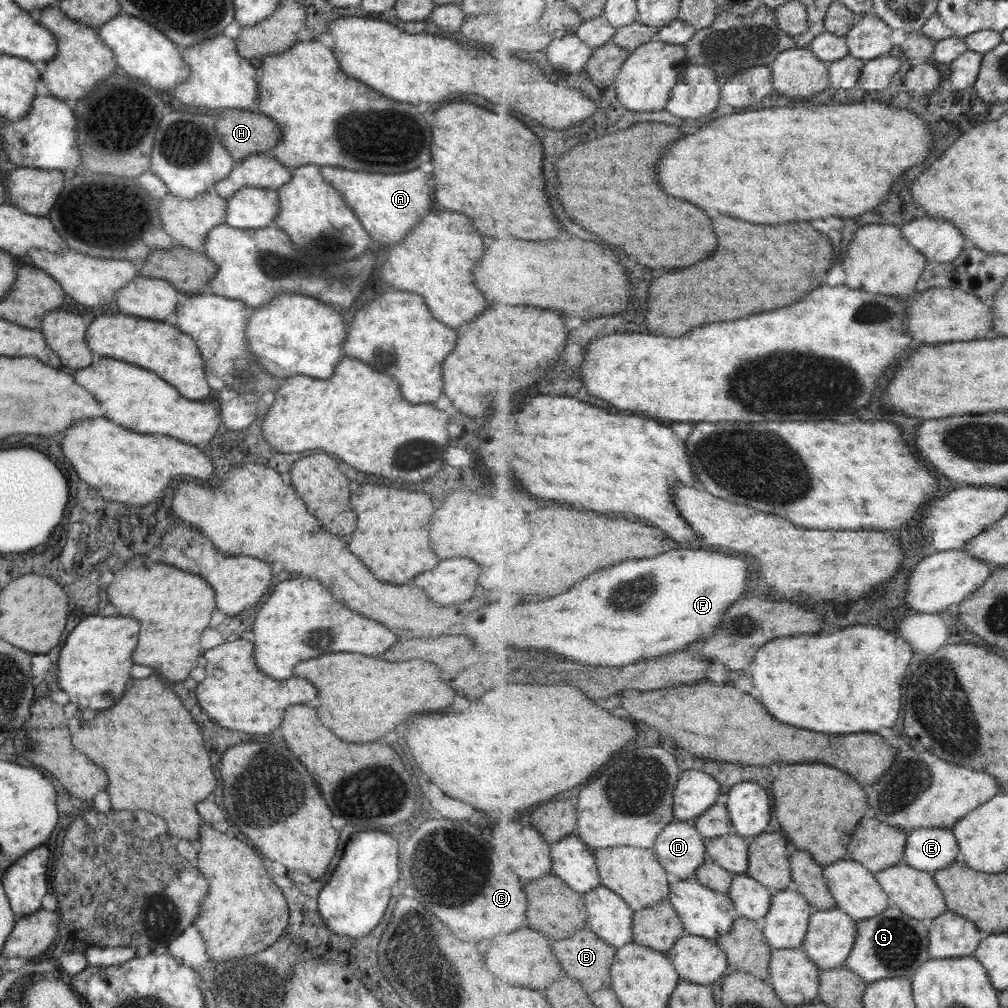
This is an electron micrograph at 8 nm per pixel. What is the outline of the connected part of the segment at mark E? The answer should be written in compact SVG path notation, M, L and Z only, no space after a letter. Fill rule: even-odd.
M921 828L908 832L906 863L932 873L952 865L960 843L951 828Z

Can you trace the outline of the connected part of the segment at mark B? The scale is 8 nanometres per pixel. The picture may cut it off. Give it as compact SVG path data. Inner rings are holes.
M577 931L569 940L555 942L553 950L566 974L578 978L585 990L598 991L612 986L611 964L619 948L607 944L595 932Z

